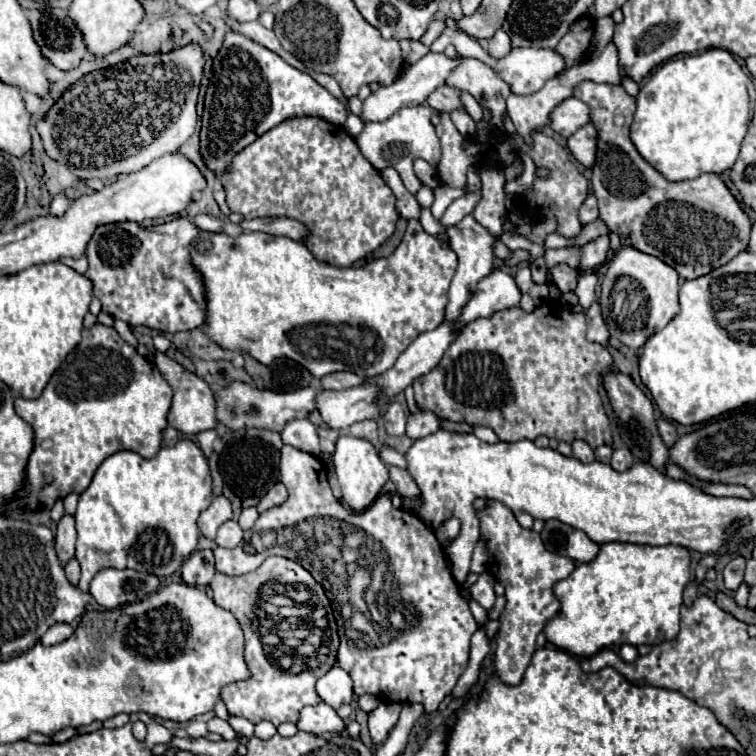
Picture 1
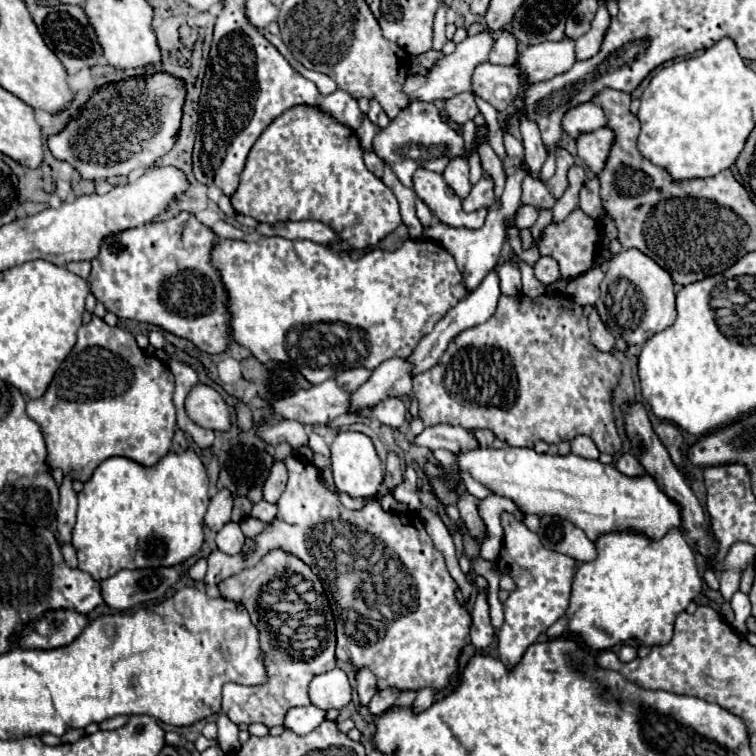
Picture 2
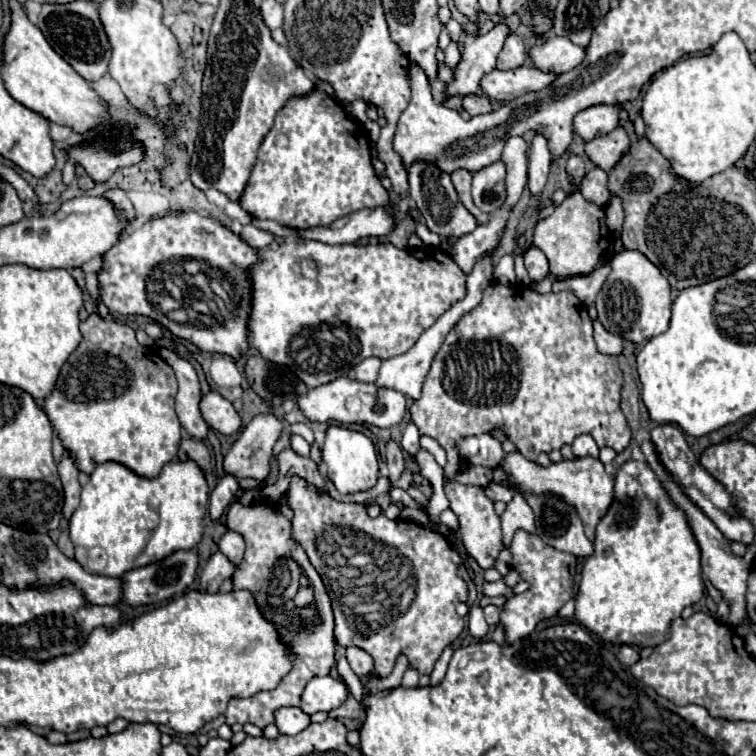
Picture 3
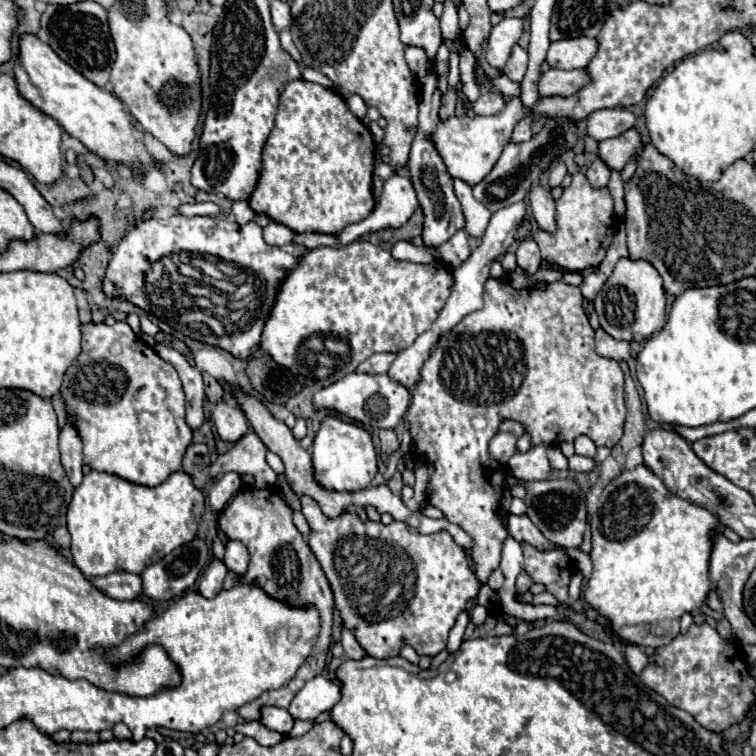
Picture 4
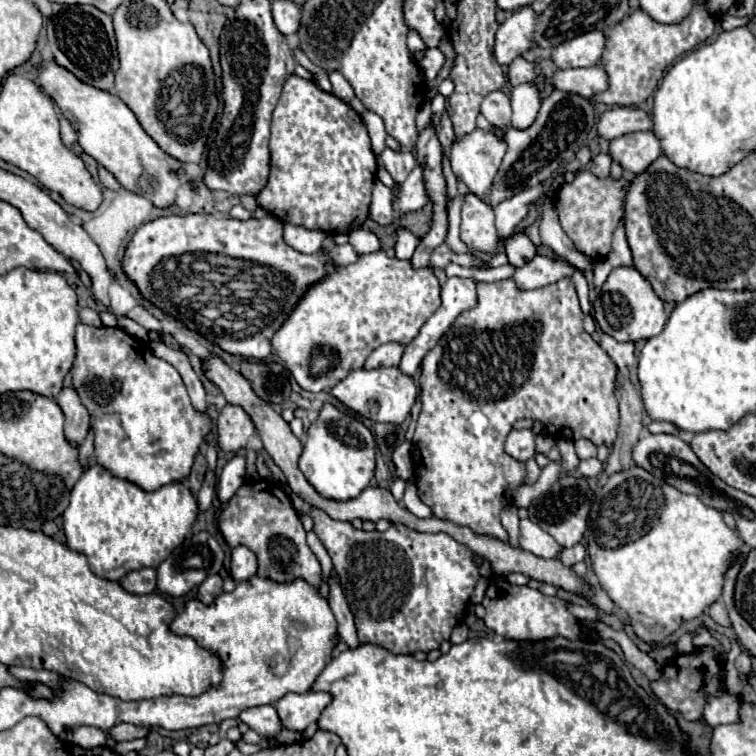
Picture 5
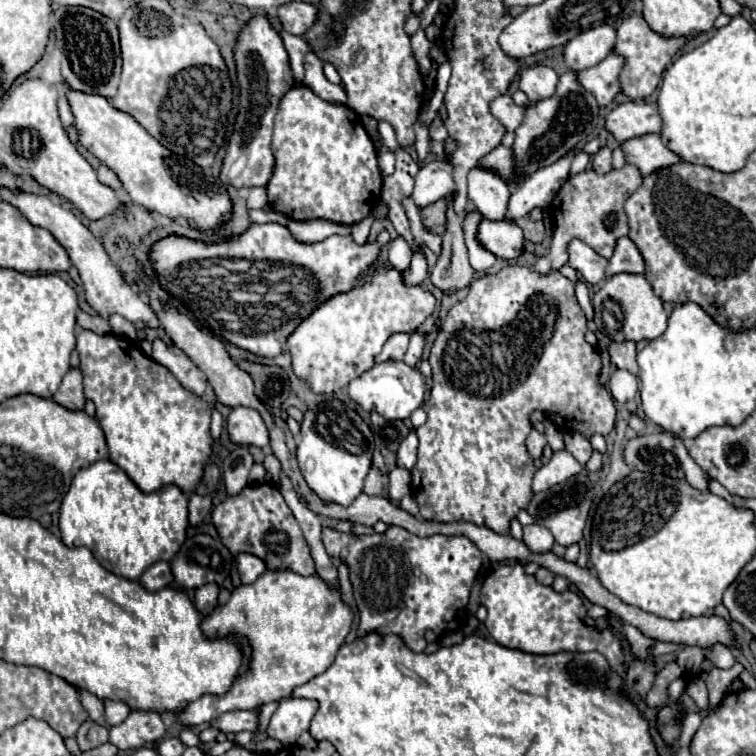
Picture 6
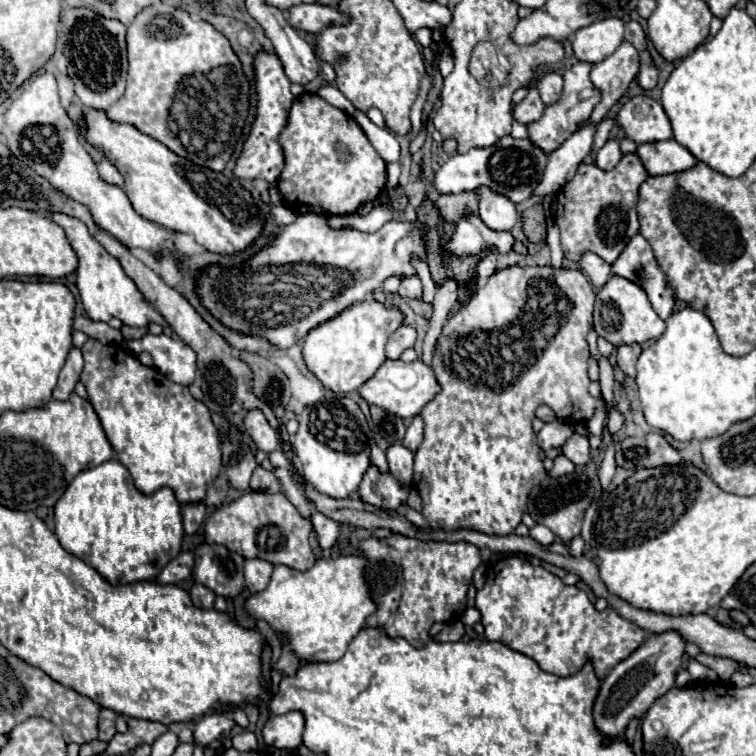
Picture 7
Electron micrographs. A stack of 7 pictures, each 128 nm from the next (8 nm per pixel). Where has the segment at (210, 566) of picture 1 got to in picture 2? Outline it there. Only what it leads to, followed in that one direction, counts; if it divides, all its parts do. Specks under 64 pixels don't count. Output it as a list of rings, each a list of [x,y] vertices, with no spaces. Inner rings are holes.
[[[198,558],[190,568],[188,568],[188,576],[192,578],[192,580],[196,580],[196,582],[202,582],[204,580],[204,576],[206,576],[206,558]]]

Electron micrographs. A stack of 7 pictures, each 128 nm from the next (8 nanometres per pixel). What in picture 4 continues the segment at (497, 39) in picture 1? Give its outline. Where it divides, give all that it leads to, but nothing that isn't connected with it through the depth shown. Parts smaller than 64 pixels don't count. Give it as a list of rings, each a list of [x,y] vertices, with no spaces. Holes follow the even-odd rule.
[[[514,44],[512,48],[512,54],[506,62],[506,66],[502,68],[502,74],[506,74],[508,78],[520,82],[524,78],[524,72],[526,72],[526,66],[528,66],[528,52],[522,50],[518,44]]]

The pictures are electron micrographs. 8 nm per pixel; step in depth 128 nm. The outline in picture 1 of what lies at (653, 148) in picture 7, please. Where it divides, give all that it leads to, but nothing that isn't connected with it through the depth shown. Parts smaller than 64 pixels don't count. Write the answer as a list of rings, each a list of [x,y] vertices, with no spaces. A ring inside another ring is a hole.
[[[586,124],[586,126],[578,128],[568,138],[566,146],[580,164],[584,164],[586,168],[592,168],[594,158],[596,158],[596,128],[592,124]]]

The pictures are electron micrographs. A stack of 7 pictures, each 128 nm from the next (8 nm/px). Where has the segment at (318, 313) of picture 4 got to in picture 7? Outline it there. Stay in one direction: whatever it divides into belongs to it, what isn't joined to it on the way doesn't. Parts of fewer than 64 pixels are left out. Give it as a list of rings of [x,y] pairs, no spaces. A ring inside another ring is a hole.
[[[364,300],[360,304],[352,304],[352,308],[346,308],[344,312],[340,312],[340,316],[326,320],[324,324],[320,324],[320,328],[312,328],[312,332],[308,332],[308,336],[304,336],[304,340],[302,340],[304,362],[306,362],[308,370],[324,384],[324,388],[330,388],[332,392],[344,392],[344,394],[358,390],[384,364],[386,340],[394,330],[398,330],[402,326],[402,322],[404,322],[404,314],[396,306],[384,306],[378,300]]]

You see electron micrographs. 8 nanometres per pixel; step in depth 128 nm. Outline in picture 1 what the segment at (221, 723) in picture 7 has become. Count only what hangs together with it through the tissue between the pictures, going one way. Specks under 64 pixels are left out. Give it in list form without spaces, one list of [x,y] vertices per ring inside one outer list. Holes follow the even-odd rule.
[[[324,702],[316,704],[316,706],[306,706],[302,710],[298,728],[302,732],[310,732],[310,734],[324,734],[324,732],[346,734],[344,720],[336,714],[334,708],[328,708],[328,704],[324,704]]]

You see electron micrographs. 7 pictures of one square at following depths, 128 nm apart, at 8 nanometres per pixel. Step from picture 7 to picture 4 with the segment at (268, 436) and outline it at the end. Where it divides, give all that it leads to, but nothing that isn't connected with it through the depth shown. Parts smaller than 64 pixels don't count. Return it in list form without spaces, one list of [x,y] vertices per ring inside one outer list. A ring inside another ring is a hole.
[[[216,402],[212,410],[212,420],[220,438],[226,442],[236,442],[248,432],[244,414],[236,408],[230,408],[226,402]]]

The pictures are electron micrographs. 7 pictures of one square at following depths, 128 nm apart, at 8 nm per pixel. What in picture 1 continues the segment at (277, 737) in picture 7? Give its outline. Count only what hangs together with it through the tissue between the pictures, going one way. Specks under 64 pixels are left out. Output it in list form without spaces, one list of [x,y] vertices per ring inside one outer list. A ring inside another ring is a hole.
[[[334,666],[328,674],[324,674],[316,684],[318,696],[332,708],[340,708],[342,704],[350,704],[354,698],[352,678],[344,668]]]

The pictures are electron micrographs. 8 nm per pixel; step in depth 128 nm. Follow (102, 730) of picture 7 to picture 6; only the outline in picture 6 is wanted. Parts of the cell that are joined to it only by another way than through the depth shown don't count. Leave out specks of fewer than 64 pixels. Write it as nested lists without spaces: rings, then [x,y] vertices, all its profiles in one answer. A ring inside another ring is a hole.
[[[74,686],[74,688],[76,688],[76,692],[78,692],[80,702],[82,702],[82,706],[86,708],[88,716],[90,716],[94,722],[106,726],[106,722],[104,722],[104,708],[102,708],[102,702],[100,702],[94,694],[90,694],[90,692],[86,692],[86,690],[78,688],[78,686]]]

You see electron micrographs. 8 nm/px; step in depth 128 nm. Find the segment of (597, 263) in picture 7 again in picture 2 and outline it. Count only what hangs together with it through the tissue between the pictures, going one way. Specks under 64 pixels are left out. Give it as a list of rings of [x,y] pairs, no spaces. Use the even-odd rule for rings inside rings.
[[[524,114],[518,116],[520,120],[520,132],[522,132],[522,144],[524,144],[524,158],[526,158],[526,164],[530,166],[532,170],[532,176],[538,178],[538,172],[546,160],[546,146],[540,138],[540,130],[538,130],[538,124],[528,120]]]

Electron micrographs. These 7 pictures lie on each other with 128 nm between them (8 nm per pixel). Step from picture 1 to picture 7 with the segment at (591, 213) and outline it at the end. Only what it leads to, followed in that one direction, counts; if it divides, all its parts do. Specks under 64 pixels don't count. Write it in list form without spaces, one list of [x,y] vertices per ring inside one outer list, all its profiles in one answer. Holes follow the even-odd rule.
[[[608,140],[596,154],[596,166],[602,170],[612,170],[620,162],[620,144],[616,140]]]

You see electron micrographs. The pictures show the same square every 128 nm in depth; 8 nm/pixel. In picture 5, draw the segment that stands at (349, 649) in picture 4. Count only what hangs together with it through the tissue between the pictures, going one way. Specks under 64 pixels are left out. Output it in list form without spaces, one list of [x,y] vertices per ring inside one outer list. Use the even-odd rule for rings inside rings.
[[[330,580],[330,608],[336,616],[336,622],[338,622],[338,634],[340,634],[340,640],[348,646],[348,648],[358,648],[360,642],[358,642],[358,636],[356,636],[356,628],[354,628],[354,616],[350,612],[350,606],[344,598],[344,592],[342,592],[342,586],[338,580]]]

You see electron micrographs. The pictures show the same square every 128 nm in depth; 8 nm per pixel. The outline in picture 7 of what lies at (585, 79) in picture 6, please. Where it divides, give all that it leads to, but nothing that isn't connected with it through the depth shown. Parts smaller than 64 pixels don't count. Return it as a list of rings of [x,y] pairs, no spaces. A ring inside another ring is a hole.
[[[622,42],[614,54],[592,66],[590,80],[600,90],[602,98],[590,118],[590,124],[600,122],[610,112],[610,108],[622,98],[622,94],[628,90],[630,82],[638,74],[638,68],[638,50],[628,42]]]

